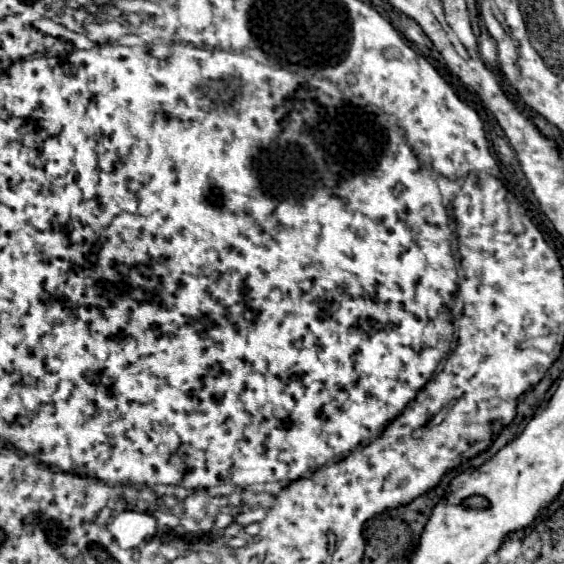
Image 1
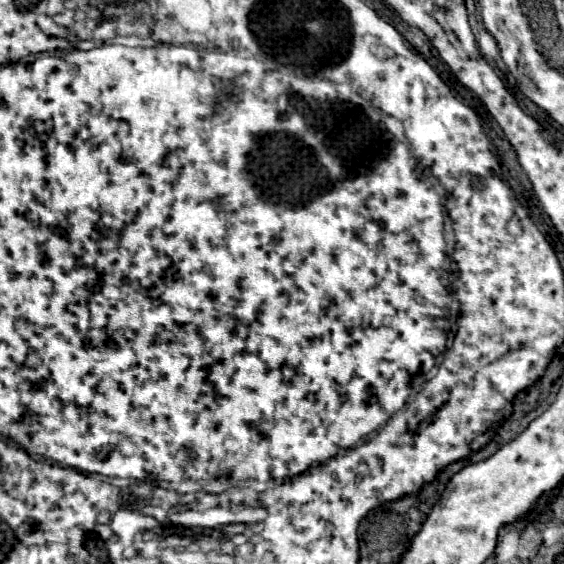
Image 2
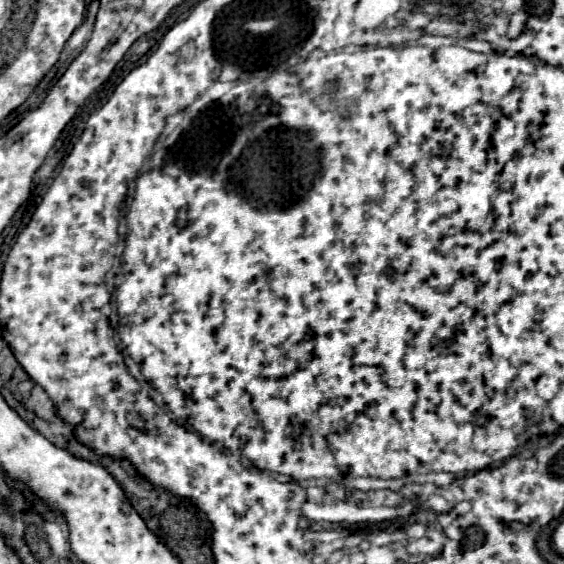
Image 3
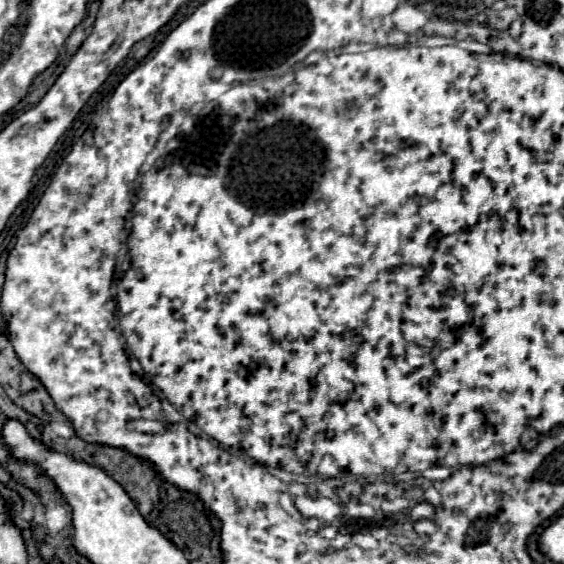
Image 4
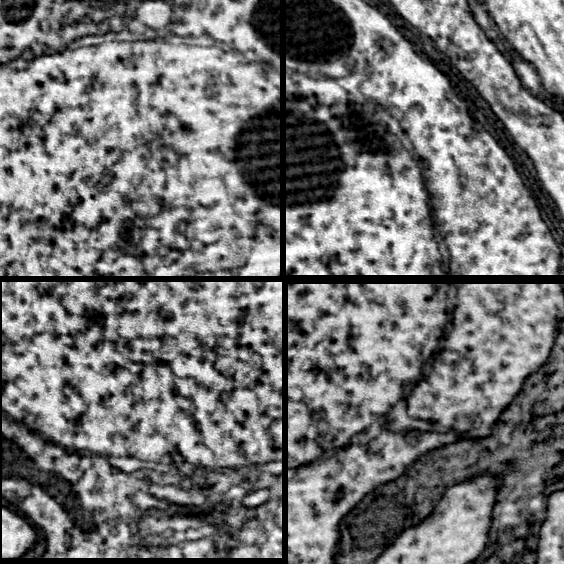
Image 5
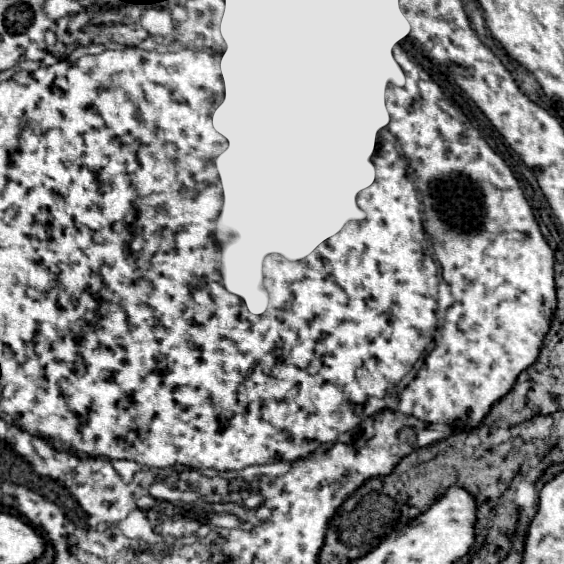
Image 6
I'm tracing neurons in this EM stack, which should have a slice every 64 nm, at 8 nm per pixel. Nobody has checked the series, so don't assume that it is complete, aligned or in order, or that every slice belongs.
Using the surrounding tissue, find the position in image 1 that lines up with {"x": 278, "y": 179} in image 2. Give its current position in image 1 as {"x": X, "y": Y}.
{"x": 278, "y": 179}

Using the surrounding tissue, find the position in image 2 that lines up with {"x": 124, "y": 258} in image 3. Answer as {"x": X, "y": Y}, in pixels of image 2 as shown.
{"x": 439, "y": 258}

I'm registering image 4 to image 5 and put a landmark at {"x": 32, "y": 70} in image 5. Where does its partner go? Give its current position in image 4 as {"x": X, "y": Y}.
{"x": 529, "y": 77}

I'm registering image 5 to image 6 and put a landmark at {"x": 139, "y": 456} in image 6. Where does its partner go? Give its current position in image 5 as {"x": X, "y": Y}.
{"x": 140, "y": 450}

